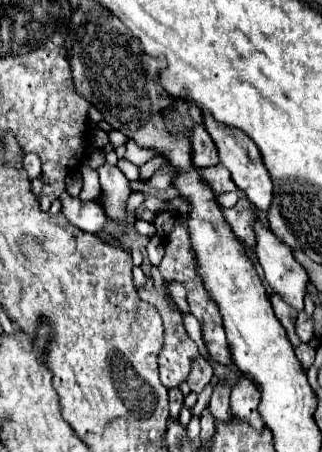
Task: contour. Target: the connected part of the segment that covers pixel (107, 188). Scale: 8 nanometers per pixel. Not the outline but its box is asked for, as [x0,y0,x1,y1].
[98,165,130,227]

